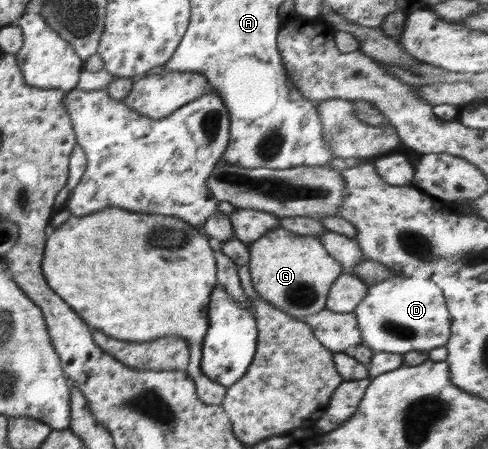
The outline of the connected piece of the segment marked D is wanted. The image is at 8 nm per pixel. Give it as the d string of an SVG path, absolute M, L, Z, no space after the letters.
M403 272L368 286L363 301L355 308L355 319L361 331L361 344L374 352L405 354L446 346L450 339L451 317L443 294L435 283L418 274Z

